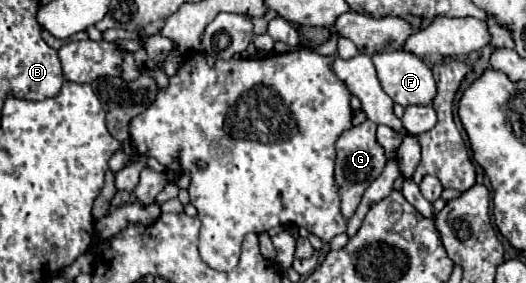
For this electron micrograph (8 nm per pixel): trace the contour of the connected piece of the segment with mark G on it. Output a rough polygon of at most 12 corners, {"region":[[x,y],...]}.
{"region":[[373,121],[337,141],[335,183],[349,219],[385,167]]}

